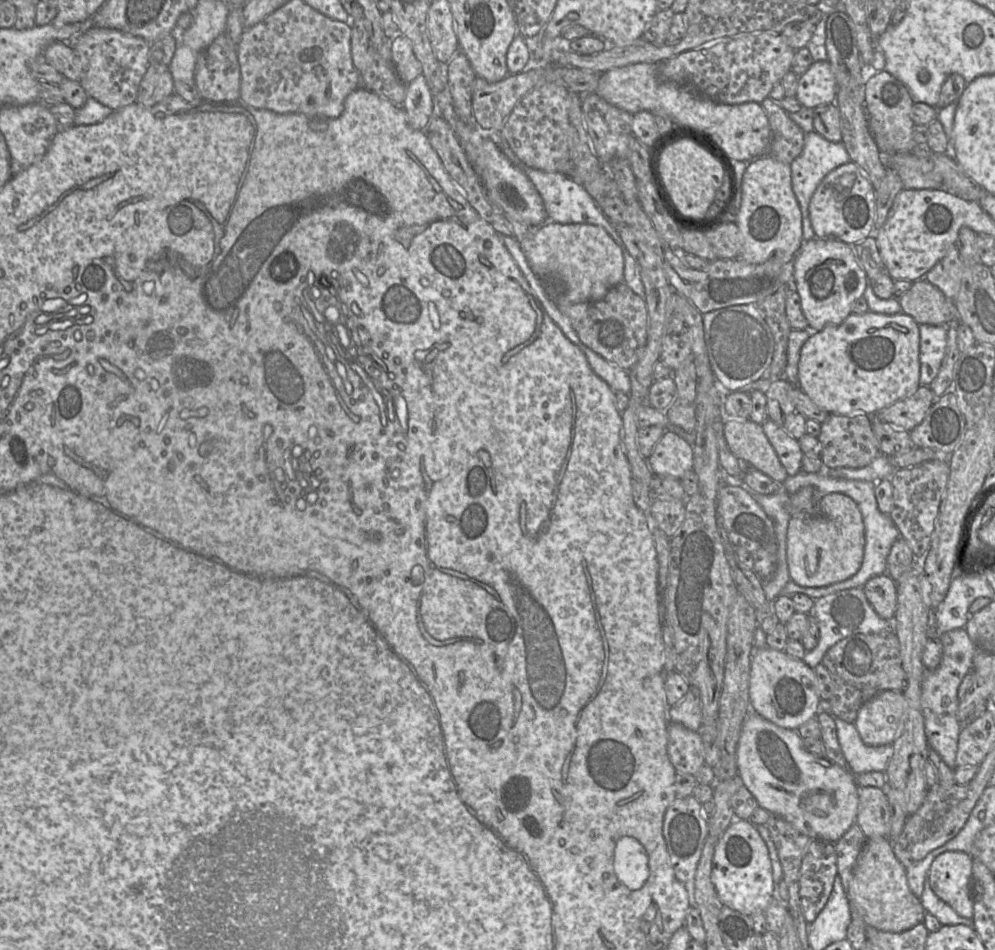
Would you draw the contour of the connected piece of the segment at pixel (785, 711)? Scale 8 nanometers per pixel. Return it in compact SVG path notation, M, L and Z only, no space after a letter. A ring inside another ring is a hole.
M768 647L754 650L749 677L749 702L754 713L781 728L796 730L816 717L820 700L814 669L801 659Z

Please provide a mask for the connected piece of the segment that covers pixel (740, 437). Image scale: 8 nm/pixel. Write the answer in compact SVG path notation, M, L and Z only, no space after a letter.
M728 418L724 436L733 455L774 481L783 484L787 472L760 424L749 419Z

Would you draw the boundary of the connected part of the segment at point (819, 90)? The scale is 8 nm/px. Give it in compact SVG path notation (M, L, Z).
M814 61L799 77L795 97L803 107L814 109L835 103L836 92L837 82L829 61Z

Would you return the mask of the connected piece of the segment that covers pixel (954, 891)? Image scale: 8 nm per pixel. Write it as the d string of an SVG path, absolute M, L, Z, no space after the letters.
M947 851L937 856L927 878L933 892L961 917L972 919L973 857L960 851Z

